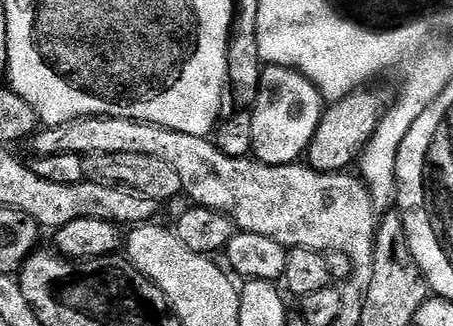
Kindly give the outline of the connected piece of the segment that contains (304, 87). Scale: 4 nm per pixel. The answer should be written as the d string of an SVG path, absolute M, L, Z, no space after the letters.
M266 65L259 79L258 96L251 108L254 159L267 165L296 163L306 153L324 107L325 102L314 81L305 79L291 68Z

